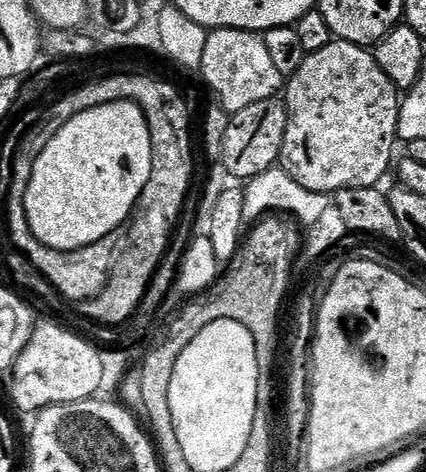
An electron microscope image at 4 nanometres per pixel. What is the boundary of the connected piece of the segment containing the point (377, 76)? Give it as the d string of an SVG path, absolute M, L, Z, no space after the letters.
M333 40L330 44L326 44L326 48L322 48L318 52L305 57L302 68L298 68L298 72L294 72L287 79L287 94L288 123L286 124L286 136L282 140L282 152L280 153L278 163L279 169L288 173L302 188L309 189L310 192L322 193L329 196L335 195L337 191L342 189L375 187L380 182L378 181L379 178L387 172L388 165L392 162L392 145L397 145L398 142L396 129L398 128L398 116L400 115L400 103L402 101L398 88L388 79L386 72L382 72L382 68L376 62L375 53L363 46L355 46L353 42Z

